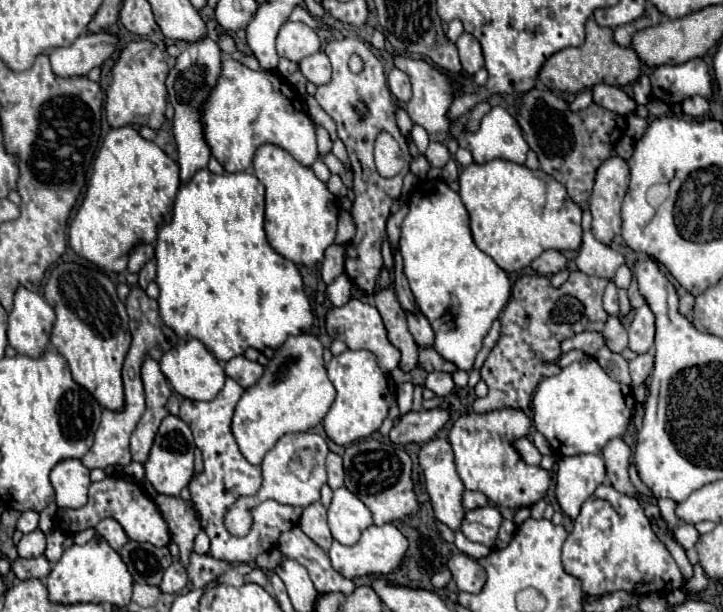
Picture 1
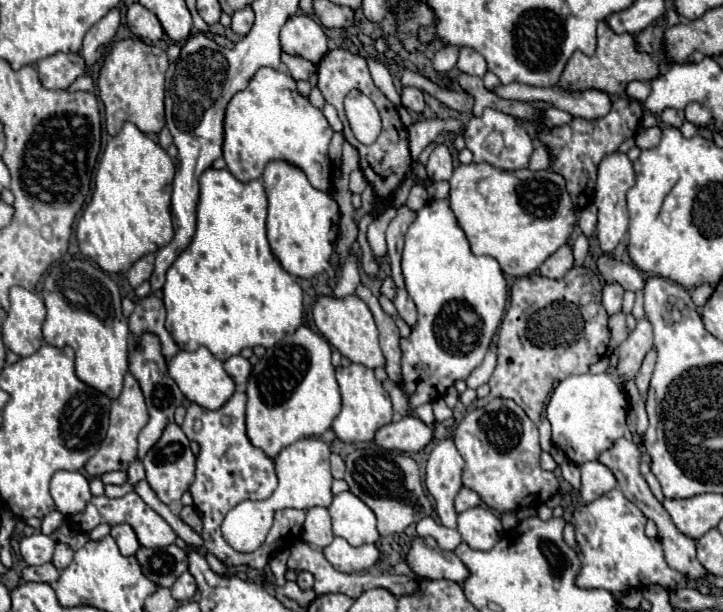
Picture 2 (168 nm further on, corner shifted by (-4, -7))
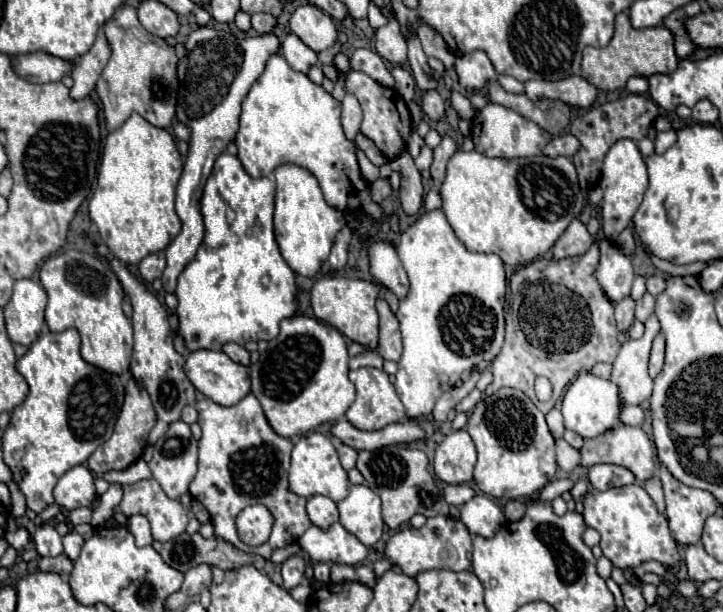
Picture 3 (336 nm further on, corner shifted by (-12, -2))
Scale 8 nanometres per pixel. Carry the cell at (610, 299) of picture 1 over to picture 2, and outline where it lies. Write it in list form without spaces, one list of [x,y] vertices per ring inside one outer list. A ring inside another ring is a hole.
[[[616,282],[604,284],[604,288],[602,288],[602,304],[604,304],[608,314],[620,312],[620,308],[622,308],[622,294],[624,294],[624,288],[620,284],[616,284]]]

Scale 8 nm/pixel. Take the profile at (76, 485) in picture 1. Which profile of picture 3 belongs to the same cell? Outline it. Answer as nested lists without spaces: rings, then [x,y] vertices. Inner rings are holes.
[[[76,465],[70,471],[66,471],[56,483],[54,499],[60,507],[68,511],[78,507],[90,507],[96,499],[92,471],[84,465]]]

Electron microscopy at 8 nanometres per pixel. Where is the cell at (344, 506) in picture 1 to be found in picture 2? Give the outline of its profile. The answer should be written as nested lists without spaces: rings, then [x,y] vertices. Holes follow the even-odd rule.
[[[352,492],[334,496],[328,512],[332,516],[333,534],[346,538],[348,544],[362,546],[374,544],[378,540],[374,512]]]

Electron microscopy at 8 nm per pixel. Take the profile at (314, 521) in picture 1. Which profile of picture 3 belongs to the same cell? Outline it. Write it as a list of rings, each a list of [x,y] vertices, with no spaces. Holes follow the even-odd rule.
[[[314,495],[312,499],[308,499],[308,505],[306,505],[306,511],[308,511],[308,517],[310,521],[320,527],[320,529],[328,529],[332,523],[338,521],[338,509],[336,509],[336,503],[328,497],[322,497],[322,495]]]

